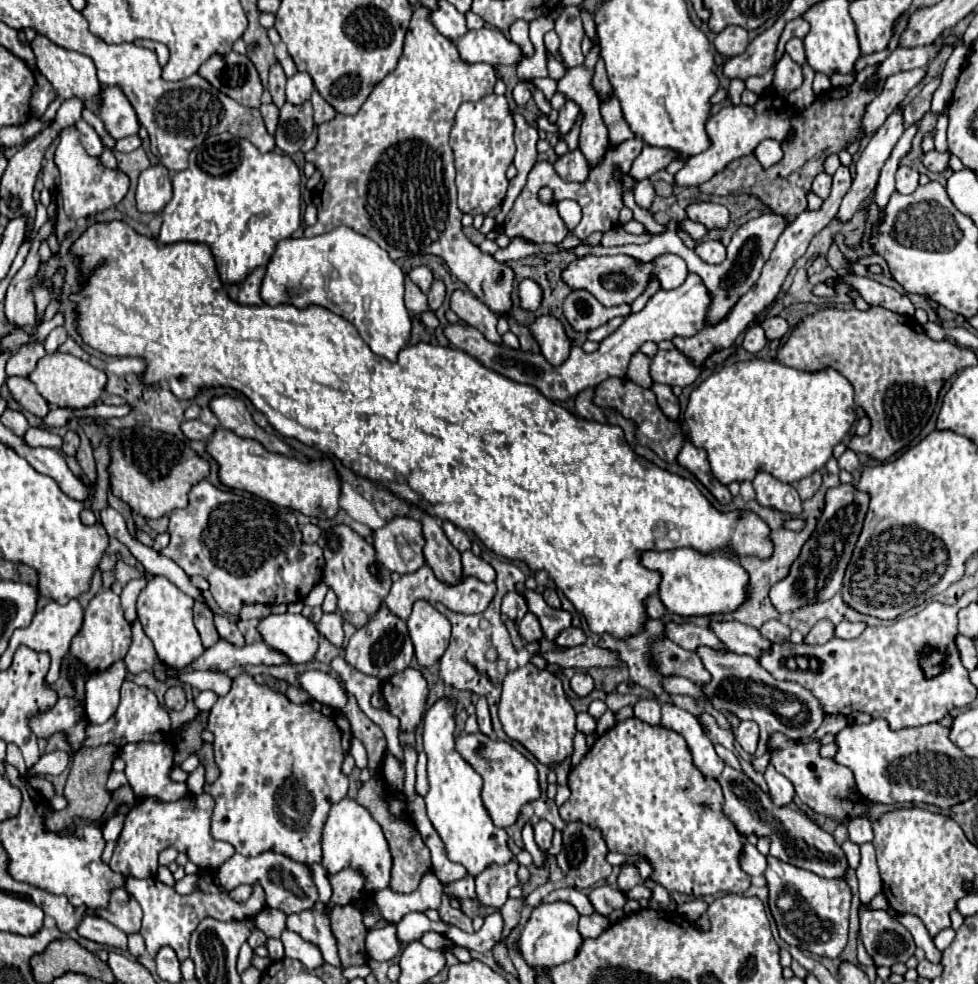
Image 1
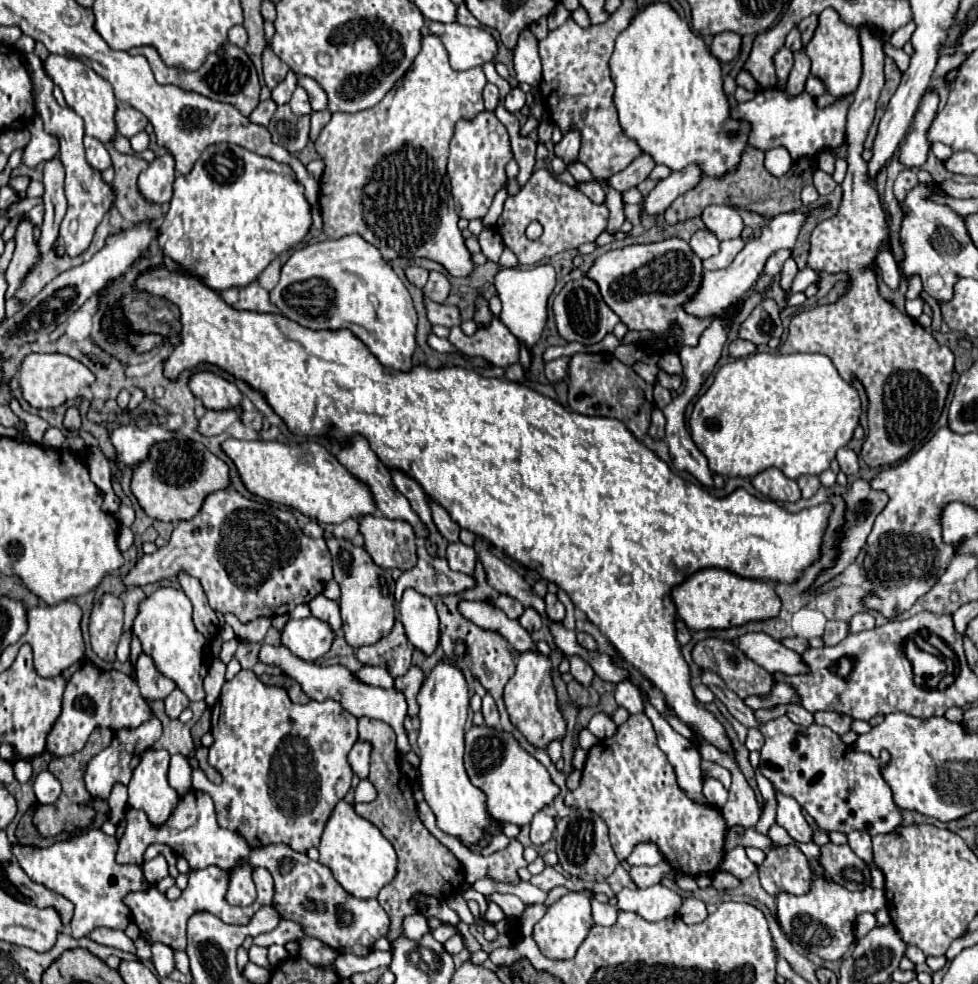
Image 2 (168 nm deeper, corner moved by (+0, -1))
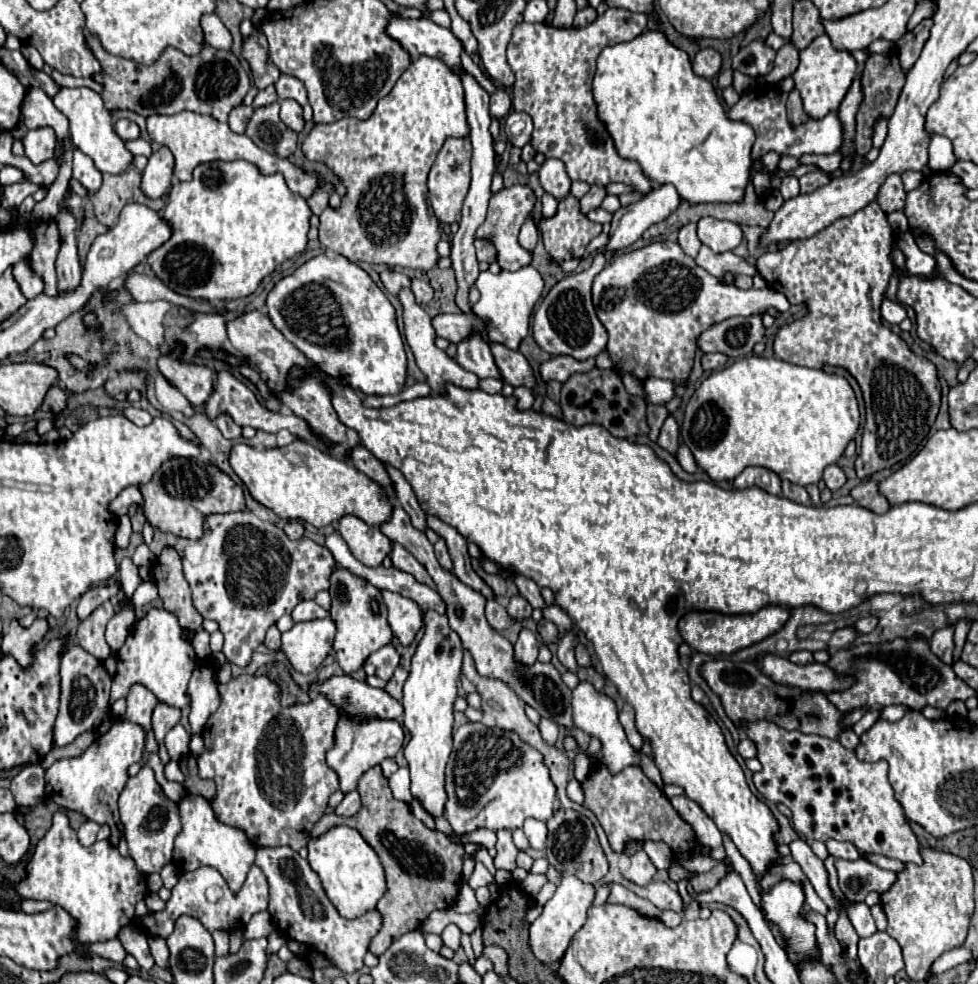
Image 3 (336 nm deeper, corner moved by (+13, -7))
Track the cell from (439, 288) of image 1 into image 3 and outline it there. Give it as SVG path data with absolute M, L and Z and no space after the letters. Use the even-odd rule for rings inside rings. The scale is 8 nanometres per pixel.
M415 279L411 283L411 291L415 293L415 299L419 305L427 305L431 299L433 299L433 289L427 281L421 281L421 279Z

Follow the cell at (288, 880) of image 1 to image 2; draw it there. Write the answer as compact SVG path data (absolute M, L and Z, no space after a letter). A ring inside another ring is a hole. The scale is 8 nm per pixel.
M266 845L258 847L250 853L248 859L242 859L232 871L230 871L230 885L226 893L226 901L230 905L248 905L255 900L255 886L252 880L252 871L256 867L266 867L270 875L274 877L274 909L280 913L282 919L296 921L304 927L304 933L310 937L318 937L332 949L340 953L354 953L354 955L366 955L372 951L372 945L378 937L384 937L390 929L390 919L380 907L376 899L356 899L348 897L344 889L340 889L338 881L332 877L332 871L318 861L310 861L308 855L292 851L288 845ZM342 905L344 909L350 909L354 913L354 925L352 927L340 927L338 919L334 917L334 907Z

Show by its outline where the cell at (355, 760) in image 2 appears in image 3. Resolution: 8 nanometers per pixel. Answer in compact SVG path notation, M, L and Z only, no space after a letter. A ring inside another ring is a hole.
M339 711L339 721L335 727L335 741L333 747L327 751L327 765L337 773L339 777L339 789L343 793L349 793L357 789L359 777L379 765L385 757L395 757L397 751L403 747L401 739L401 725L393 719L367 719L367 721L355 721L353 717L347 717Z

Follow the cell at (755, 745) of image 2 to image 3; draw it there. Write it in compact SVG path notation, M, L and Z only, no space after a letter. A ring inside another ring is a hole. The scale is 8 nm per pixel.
M747 737L741 739L737 751L739 751L739 755L741 755L743 759L749 759L749 757L755 757L755 755L757 755L757 747L755 747L755 743L753 743L751 739L747 739Z

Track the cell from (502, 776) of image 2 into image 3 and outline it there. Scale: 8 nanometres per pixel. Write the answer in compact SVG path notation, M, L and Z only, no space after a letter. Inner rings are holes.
M465 723L453 733L453 751L445 769L447 803L443 817L451 823L457 837L475 829L515 829L527 817L547 821L555 815L553 803L557 789L543 763L543 753L527 745L513 731Z

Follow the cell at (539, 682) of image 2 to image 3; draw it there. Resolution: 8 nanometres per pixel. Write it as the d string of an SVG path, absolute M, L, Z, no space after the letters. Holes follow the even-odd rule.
M523 627L519 631L519 639L515 643L515 659L519 659L519 663L535 663L537 661L537 637L533 631L529 631L527 627Z

